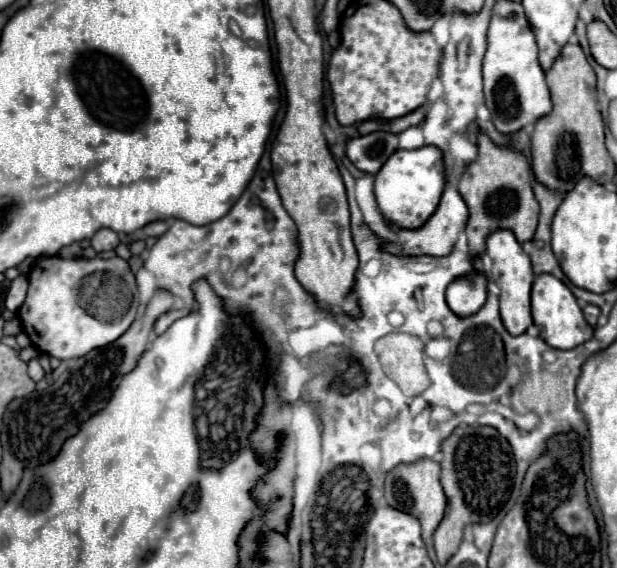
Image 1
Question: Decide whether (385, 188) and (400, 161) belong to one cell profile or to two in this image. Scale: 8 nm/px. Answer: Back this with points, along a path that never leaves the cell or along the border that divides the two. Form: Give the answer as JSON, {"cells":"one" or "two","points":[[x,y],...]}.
{"cells":"one","points":[[391,175]]}

